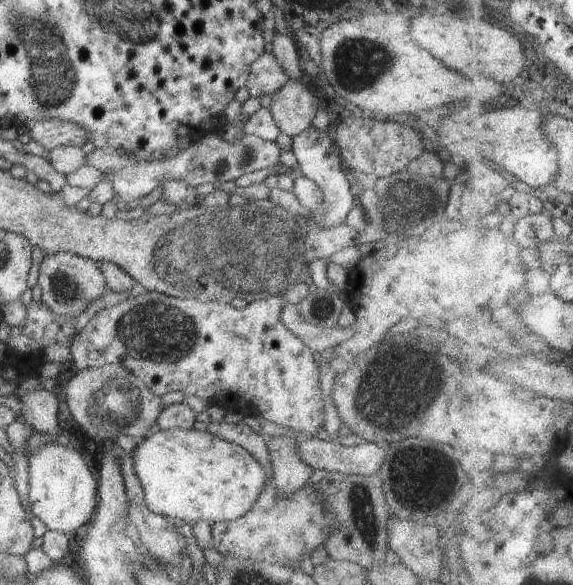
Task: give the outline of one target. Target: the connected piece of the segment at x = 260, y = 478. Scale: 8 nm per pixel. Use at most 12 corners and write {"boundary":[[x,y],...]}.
{"boundary":[[154,429],[131,454],[146,507],[234,521],[266,485],[243,447]]}

